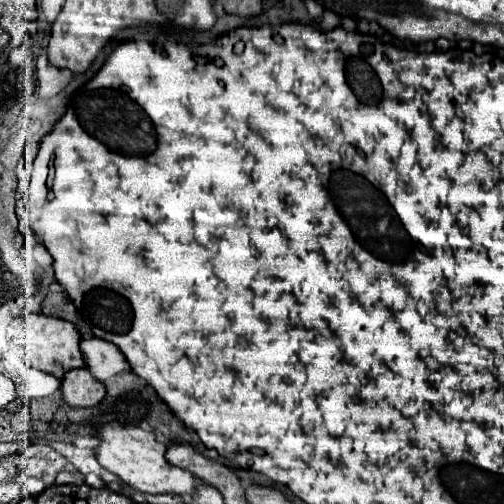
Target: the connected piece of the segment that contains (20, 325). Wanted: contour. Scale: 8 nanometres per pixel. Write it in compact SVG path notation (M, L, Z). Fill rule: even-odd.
M24 314L18 316L12 324L10 324L10 334L16 338L16 342L20 342L20 352L26 364L54 374L56 378L62 378L68 370L74 368L82 368L84 358L80 352L80 334L76 330L76 326L68 320L62 318L54 318L54 316L44 316L44 314Z

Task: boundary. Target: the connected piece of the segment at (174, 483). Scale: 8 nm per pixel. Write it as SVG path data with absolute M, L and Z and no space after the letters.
M106 422L106 424L96 424L94 436L100 440L100 444L94 448L100 466L108 468L108 472L116 474L124 484L132 486L134 490L146 494L164 494L164 492L194 494L196 492L198 478L166 462L164 458L166 444L158 442L154 432L146 432L138 426L122 426L118 422Z

